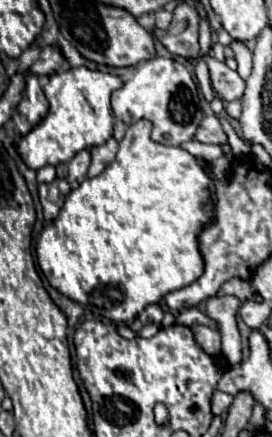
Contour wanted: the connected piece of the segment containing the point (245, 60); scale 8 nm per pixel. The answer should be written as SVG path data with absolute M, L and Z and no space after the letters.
M233 41L229 47L233 49L233 53L235 53L235 61L239 63L237 73L239 73L243 79L247 79L249 73L251 73L251 51L249 51L247 45L241 43L241 41Z

